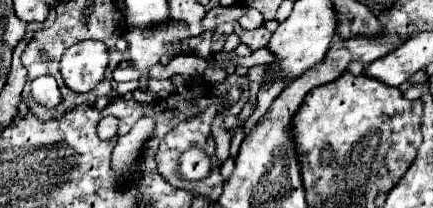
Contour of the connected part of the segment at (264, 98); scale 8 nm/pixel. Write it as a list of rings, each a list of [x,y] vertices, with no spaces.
[[[275,81],[273,83],[266,83],[261,87],[257,97],[257,107],[244,125],[245,136],[250,133],[260,117],[268,111],[271,103],[286,86],[287,84],[284,81]]]

